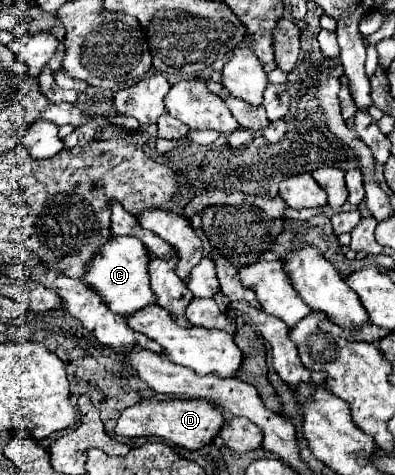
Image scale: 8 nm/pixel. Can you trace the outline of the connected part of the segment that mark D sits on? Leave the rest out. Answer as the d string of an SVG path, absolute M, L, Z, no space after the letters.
M178 398L160 400L160 402L142 400L120 414L120 418L116 420L114 434L126 436L126 438L160 436L174 446L180 446L186 450L198 450L218 434L222 424L224 424L222 412L218 412L206 400L178 400Z

